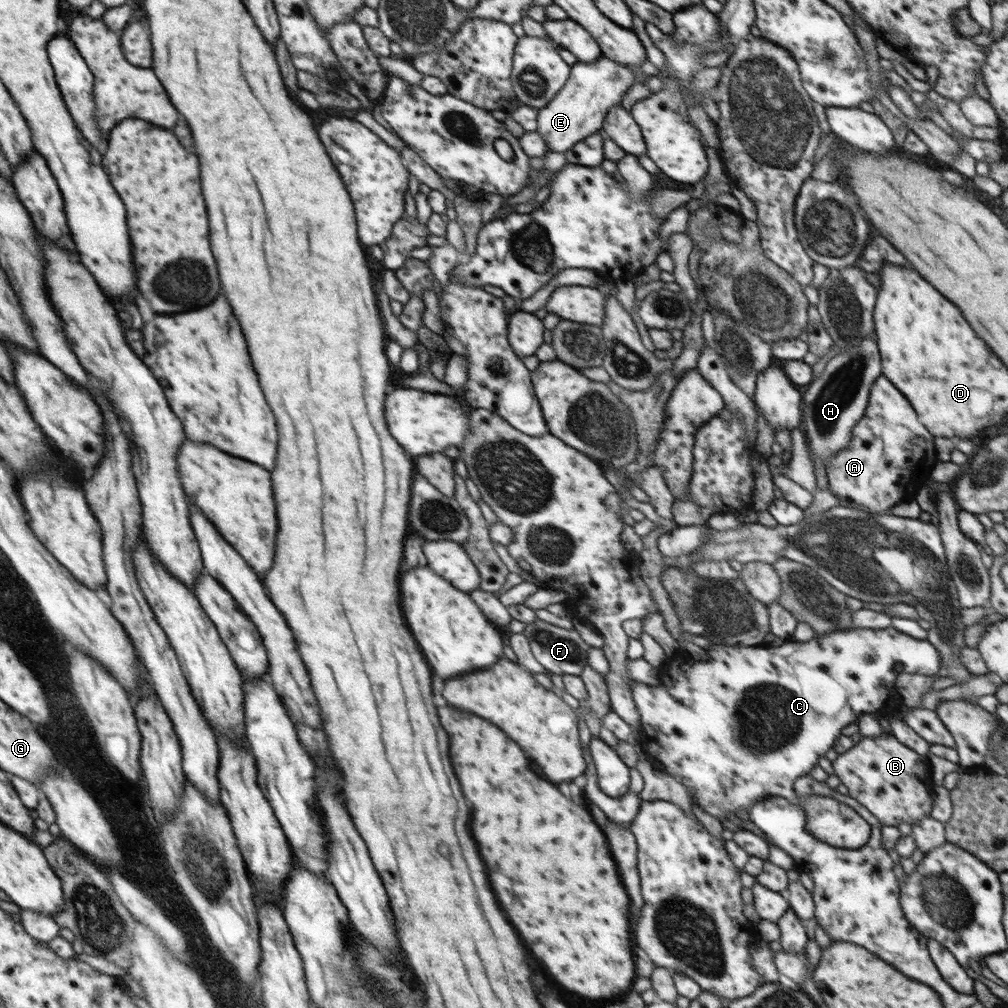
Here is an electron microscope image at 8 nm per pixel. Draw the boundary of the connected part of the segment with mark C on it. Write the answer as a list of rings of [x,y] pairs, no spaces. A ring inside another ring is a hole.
[[[888,627],[878,630],[861,629],[857,632],[856,629],[839,630],[825,635],[814,635],[808,642],[798,642],[795,640],[785,640],[780,646],[728,646],[727,643],[718,643],[712,641],[707,653],[709,659],[705,661],[696,660],[696,662],[686,662],[680,666],[680,674],[676,674],[674,678],[682,678],[678,684],[668,684],[662,682],[657,684],[660,686],[649,686],[648,684],[640,684],[635,682],[632,685],[632,696],[636,703],[636,708],[640,713],[640,735],[636,741],[642,745],[646,745],[646,755],[654,764],[654,768],[662,771],[668,776],[672,776],[680,784],[687,788],[688,794],[692,800],[699,804],[699,807],[708,812],[710,816],[716,819],[727,818],[726,814],[734,814],[735,810],[746,810],[758,800],[764,800],[769,796],[781,796],[789,801],[799,803],[799,805],[806,811],[807,814],[807,828],[810,834],[816,838],[831,844],[838,848],[858,849],[864,846],[871,837],[871,826],[860,816],[853,808],[847,804],[838,802],[836,798],[829,796],[798,796],[793,789],[794,781],[804,774],[809,772],[819,764],[822,756],[834,746],[834,742],[841,735],[841,730],[845,726],[854,724],[859,719],[860,715],[866,713],[876,713],[885,711],[884,706],[888,702],[889,692],[895,689],[896,679],[899,674],[923,674],[926,676],[935,676],[941,667],[941,656],[936,647],[930,641],[923,638],[918,640],[912,638],[894,627]]]

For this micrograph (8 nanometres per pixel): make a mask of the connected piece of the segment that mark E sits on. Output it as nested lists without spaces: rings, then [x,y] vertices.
[[[605,55],[596,62],[577,61],[571,66],[570,77],[560,93],[546,107],[538,109],[537,132],[546,141],[550,151],[566,153],[584,138],[603,133],[603,122],[608,110],[622,104],[622,96],[632,88],[634,82],[658,75],[660,70],[648,59],[636,66],[620,65]]]

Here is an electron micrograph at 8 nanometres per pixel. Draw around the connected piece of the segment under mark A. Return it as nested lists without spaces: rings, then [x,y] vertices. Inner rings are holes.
[[[880,375],[869,392],[864,416],[852,427],[848,446],[836,451],[826,467],[829,491],[842,507],[860,506],[881,514],[915,498],[937,463],[934,435],[922,424],[908,400]]]

